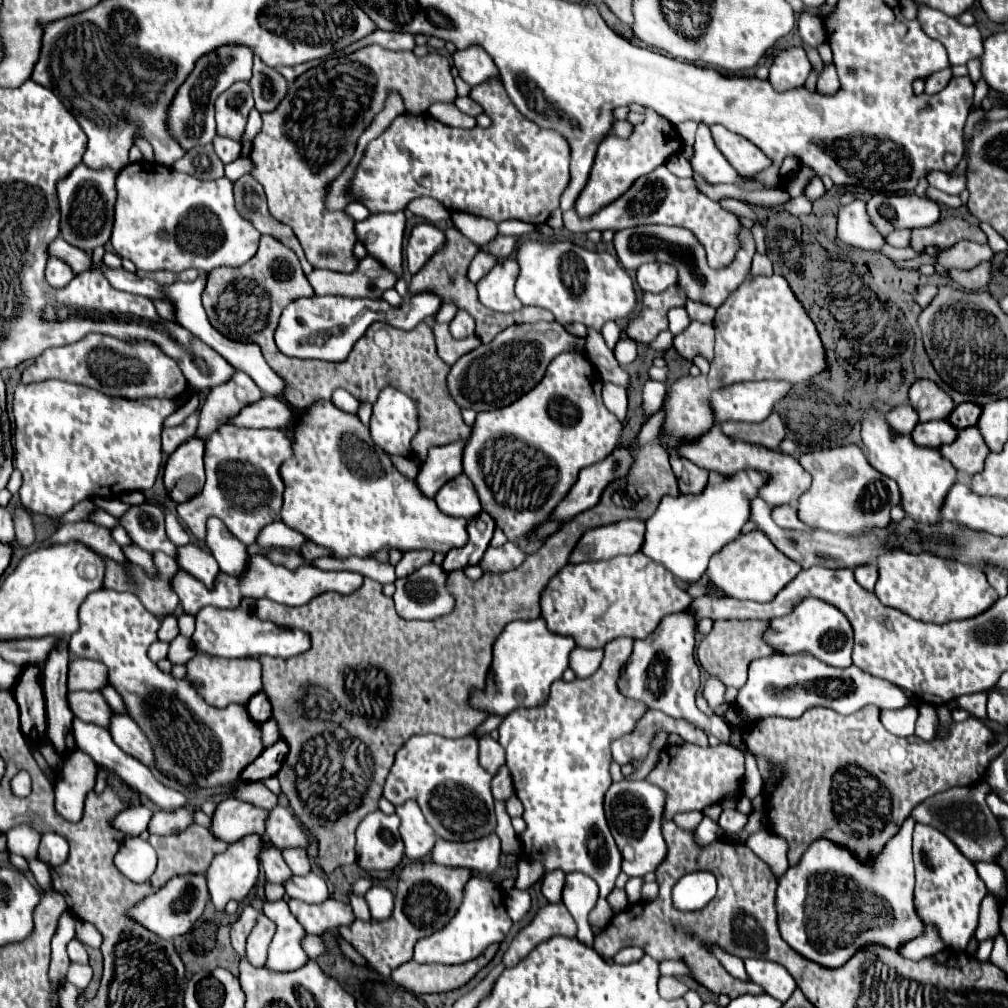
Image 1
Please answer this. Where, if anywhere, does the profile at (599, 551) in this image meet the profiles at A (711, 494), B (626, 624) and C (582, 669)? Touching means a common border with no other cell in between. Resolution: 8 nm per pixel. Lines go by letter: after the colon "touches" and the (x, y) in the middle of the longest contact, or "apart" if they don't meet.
A: touches (643, 536)
B: touches (603, 560)
C: apart

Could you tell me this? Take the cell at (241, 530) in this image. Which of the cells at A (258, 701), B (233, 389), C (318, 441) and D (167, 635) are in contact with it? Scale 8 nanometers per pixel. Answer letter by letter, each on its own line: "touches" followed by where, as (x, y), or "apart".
A: apart
B: touches (216, 430)
C: touches (283, 480)
D: apart

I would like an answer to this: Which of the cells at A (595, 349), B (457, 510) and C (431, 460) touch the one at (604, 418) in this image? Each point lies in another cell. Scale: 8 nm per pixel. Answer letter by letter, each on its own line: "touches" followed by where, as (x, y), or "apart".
A: touches (592, 365)
B: touches (474, 490)
C: touches (461, 457)

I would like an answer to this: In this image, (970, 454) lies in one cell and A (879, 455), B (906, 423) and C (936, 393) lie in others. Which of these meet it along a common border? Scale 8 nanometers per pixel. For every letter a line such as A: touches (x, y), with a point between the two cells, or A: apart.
A: touches (948, 461)
B: apart
C: apart

